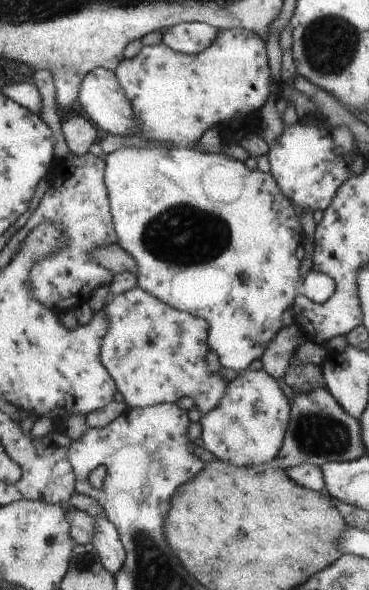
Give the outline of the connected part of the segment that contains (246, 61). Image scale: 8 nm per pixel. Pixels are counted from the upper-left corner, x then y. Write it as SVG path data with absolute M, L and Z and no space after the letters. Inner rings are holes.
M241 28L220 30L221 36L217 42L203 53L193 55L181 53L163 41L156 46L146 45L136 58L124 59L124 62L115 70L141 118L143 130L138 135L160 140L166 144L172 142L174 146L184 149L196 144L214 126L219 125L224 136L230 127L228 122L236 120L240 112L248 114L251 132L274 86L268 46L259 34L251 30Z

